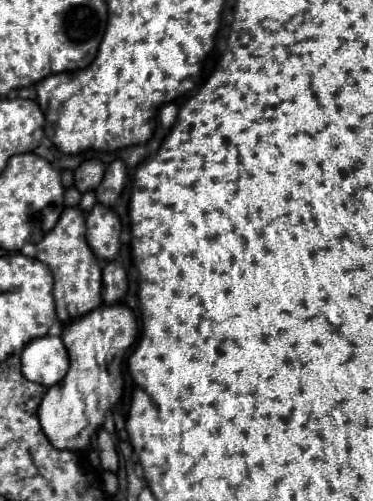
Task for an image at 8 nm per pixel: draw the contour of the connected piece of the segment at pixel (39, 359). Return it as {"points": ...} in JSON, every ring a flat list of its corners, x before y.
{"points":[[45,335,31,339,21,351,21,371,29,381,51,387,65,377,67,369,69,357,61,337]]}

